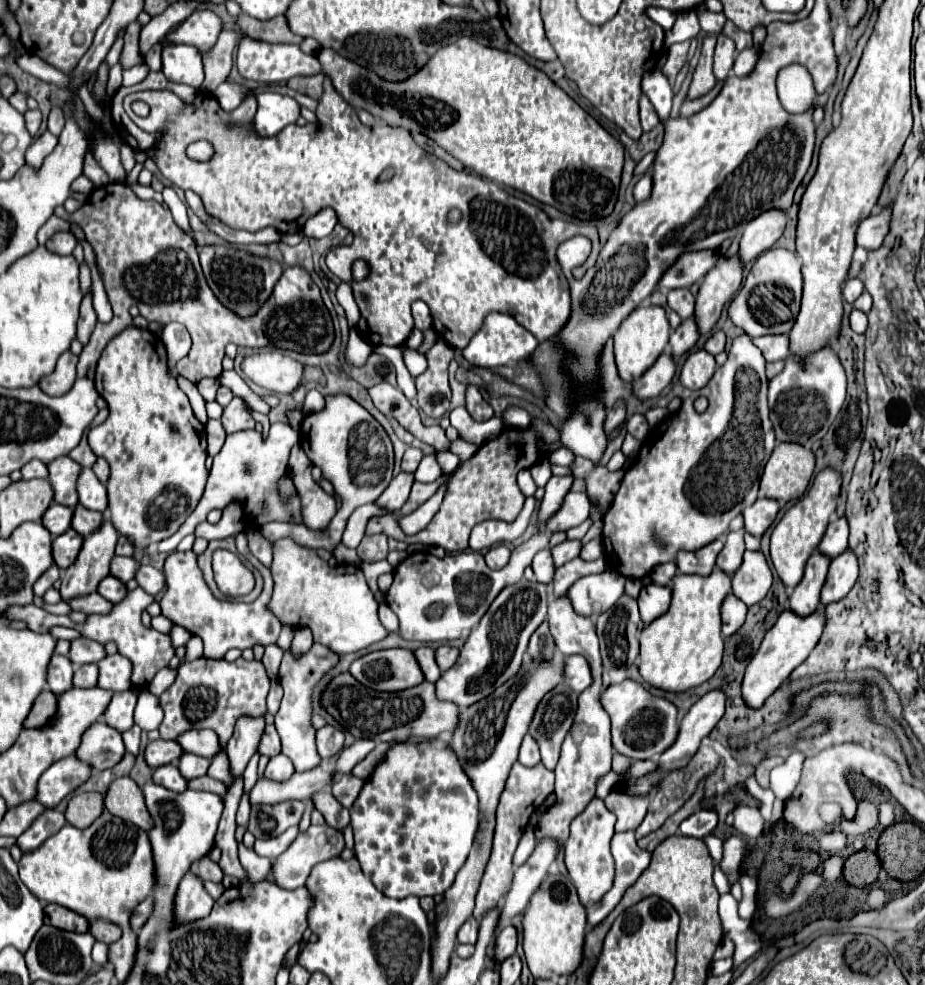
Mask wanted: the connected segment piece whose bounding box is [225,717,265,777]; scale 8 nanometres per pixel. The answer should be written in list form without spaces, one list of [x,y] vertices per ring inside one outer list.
[[[243,717],[243,719],[239,719],[239,723],[235,725],[235,733],[225,747],[225,753],[229,757],[231,775],[239,777],[245,771],[251,755],[259,747],[259,739],[263,735],[263,729],[265,729],[263,717],[257,717],[257,719]]]

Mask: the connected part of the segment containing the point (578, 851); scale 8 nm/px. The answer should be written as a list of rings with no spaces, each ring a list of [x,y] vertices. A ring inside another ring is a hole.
[[[597,797],[571,823],[571,835],[565,843],[565,865],[583,907],[587,907],[589,903],[597,903],[611,889],[611,883],[615,879],[615,863],[609,851],[613,825],[615,825],[615,815],[607,811],[605,803]]]

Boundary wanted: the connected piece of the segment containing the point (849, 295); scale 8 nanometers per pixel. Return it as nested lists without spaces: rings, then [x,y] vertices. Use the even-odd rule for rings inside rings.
[[[859,277],[845,281],[845,291],[843,291],[843,295],[845,295],[845,299],[847,299],[849,303],[853,303],[861,293],[863,293],[863,283],[861,283]]]

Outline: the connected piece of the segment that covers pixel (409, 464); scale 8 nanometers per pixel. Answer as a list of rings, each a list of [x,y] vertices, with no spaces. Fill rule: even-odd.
[[[409,447],[407,451],[405,451],[405,455],[403,455],[403,461],[401,461],[401,471],[415,471],[417,469],[417,465],[419,465],[419,461],[421,461],[421,457],[423,457],[423,451],[421,449],[415,449],[415,447]]]

